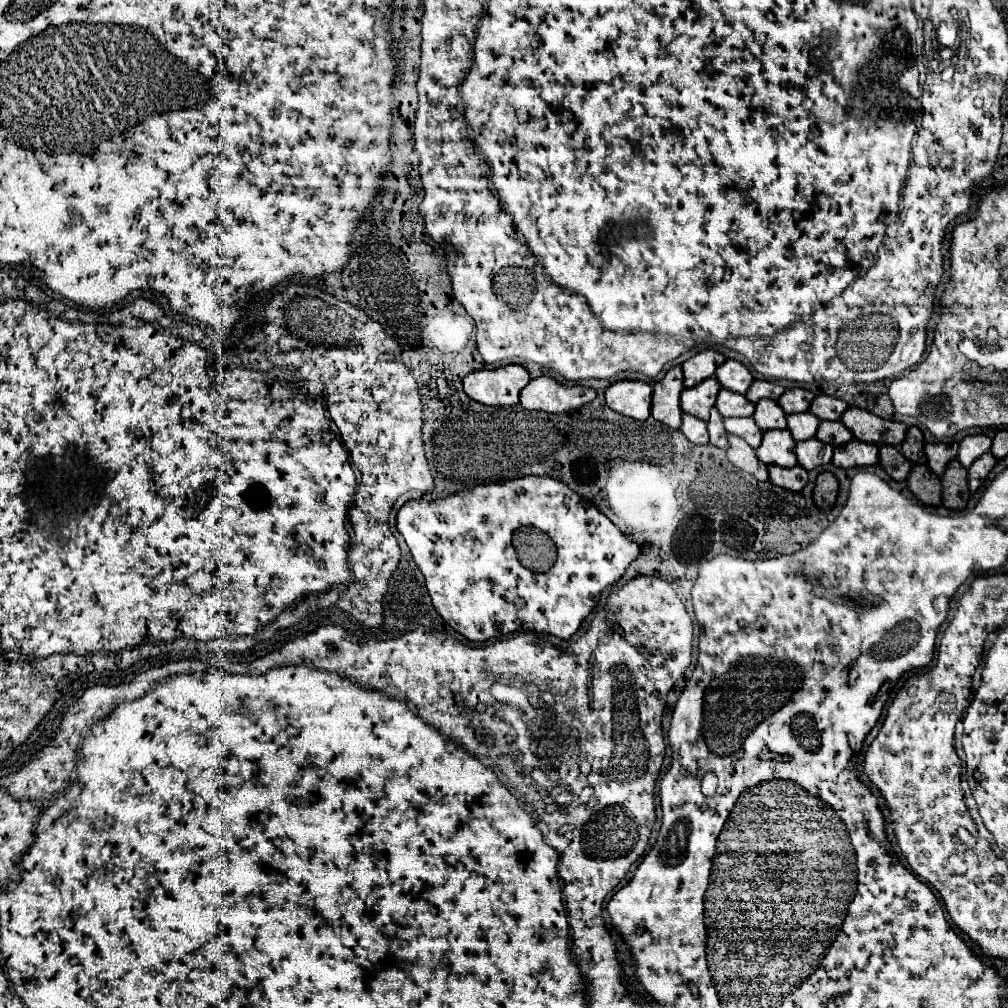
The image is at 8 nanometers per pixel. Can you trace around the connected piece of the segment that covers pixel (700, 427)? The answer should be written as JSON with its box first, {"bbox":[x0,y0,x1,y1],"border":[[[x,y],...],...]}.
{"bbox":[680,413,708,445],"border":[[[684,413],[682,415],[682,425],[680,425],[680,431],[686,435],[686,439],[690,439],[690,443],[694,445],[708,445],[708,429],[706,429],[706,423]]]}

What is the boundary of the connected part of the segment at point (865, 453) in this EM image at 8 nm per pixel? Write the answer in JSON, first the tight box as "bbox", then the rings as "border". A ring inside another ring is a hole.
{"bbox":[832,439,878,469],"border":[[[852,439],[850,443],[834,449],[832,463],[842,469],[876,465],[878,463],[878,447],[874,443],[864,443],[864,441]]]}

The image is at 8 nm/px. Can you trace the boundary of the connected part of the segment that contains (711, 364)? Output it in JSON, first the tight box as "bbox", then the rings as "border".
{"bbox":[682,351,726,387],"border":[[[702,351],[694,357],[690,357],[682,369],[684,369],[684,385],[696,387],[700,381],[714,375],[716,367],[720,367],[726,361],[726,357],[718,351]]]}

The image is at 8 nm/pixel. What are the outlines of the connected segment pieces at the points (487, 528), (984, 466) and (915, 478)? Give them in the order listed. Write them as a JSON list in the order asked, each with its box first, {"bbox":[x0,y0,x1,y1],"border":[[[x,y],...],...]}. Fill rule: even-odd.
[{"bbox":[396,475,640,641],"border":[[[526,475],[526,477],[520,477],[520,479],[514,479],[514,481],[508,481],[508,483],[492,483],[492,485],[486,485],[486,487],[474,487],[472,491],[460,491],[458,495],[450,495],[446,499],[436,499],[436,501],[408,501],[400,511],[398,511],[398,517],[396,517],[396,527],[400,531],[400,535],[404,537],[416,565],[420,567],[420,571],[424,573],[424,579],[426,579],[426,587],[428,587],[428,593],[432,597],[432,603],[436,607],[436,611],[440,613],[440,617],[454,629],[458,631],[460,635],[464,635],[468,641],[488,641],[488,639],[494,639],[498,635],[508,635],[508,633],[514,633],[514,631],[538,631],[538,633],[548,633],[548,635],[554,635],[558,639],[570,639],[582,625],[584,617],[594,609],[594,599],[597,599],[602,593],[602,589],[606,589],[608,585],[614,585],[618,583],[618,579],[624,575],[626,567],[630,565],[632,559],[638,557],[640,549],[636,543],[632,543],[626,535],[620,533],[620,529],[616,525],[610,523],[610,519],[600,513],[598,509],[594,509],[592,503],[584,501],[578,493],[570,491],[568,485],[552,479],[552,477],[534,477],[534,475]],[[516,527],[538,527],[540,531],[544,533],[552,533],[552,541],[558,545],[558,559],[554,563],[554,567],[546,573],[532,573],[530,569],[522,567],[516,559],[516,553],[514,553],[514,547],[512,547],[512,535],[516,531]],[[516,597],[522,597],[526,601],[524,609],[516,609],[514,607],[514,599]]]},{"bbox":[968,453,996,493],"border":[[[984,453],[980,459],[976,459],[976,463],[972,463],[972,467],[968,469],[968,485],[970,485],[972,493],[976,493],[976,489],[982,485],[982,481],[988,477],[994,463],[996,463],[996,459],[990,453]]]},{"bbox":[908,465,942,507],"border":[[[914,465],[908,479],[908,489],[924,503],[930,507],[936,507],[942,503],[940,499],[940,479],[930,471],[928,465]]]}]

